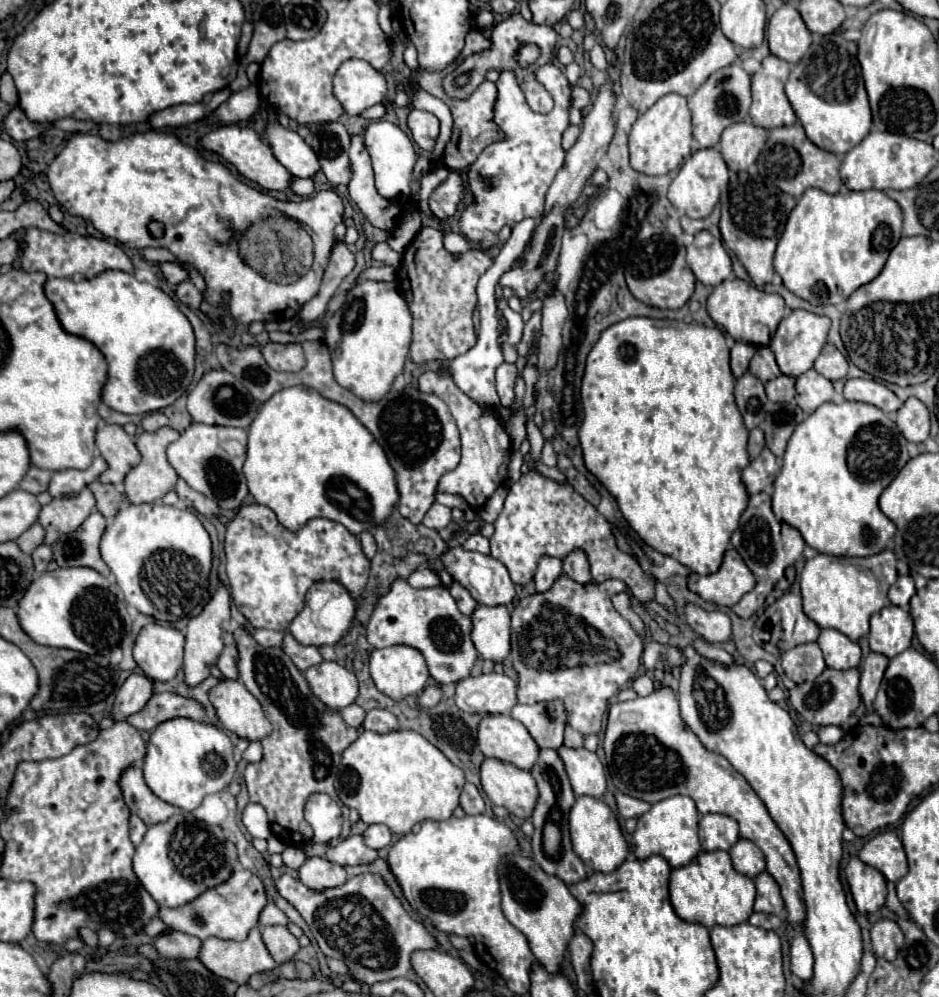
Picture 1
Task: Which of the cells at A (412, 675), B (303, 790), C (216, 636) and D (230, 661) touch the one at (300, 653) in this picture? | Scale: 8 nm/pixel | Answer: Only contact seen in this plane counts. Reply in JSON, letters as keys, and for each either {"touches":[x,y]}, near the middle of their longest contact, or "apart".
{"A":"apart","B":{"touches":[292,660]},"C":"apart","D":"apart"}

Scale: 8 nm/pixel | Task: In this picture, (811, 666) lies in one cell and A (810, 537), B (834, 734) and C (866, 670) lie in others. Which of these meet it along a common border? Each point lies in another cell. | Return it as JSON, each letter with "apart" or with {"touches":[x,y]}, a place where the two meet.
{"A":"apart","B":"apart","C":"apart"}

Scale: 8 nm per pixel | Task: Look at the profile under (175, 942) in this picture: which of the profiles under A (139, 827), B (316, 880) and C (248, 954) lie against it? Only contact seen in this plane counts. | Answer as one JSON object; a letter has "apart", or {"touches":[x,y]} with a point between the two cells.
{"A":"apart","B":"apart","C":{"touches":[200,948]}}

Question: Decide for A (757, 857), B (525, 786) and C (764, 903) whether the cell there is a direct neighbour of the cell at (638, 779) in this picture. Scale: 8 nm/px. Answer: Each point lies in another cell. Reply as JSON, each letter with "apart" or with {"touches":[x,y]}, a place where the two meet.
{"A":{"touches":[758,848]},"B":"apart","C":{"touches":[779,889]}}

